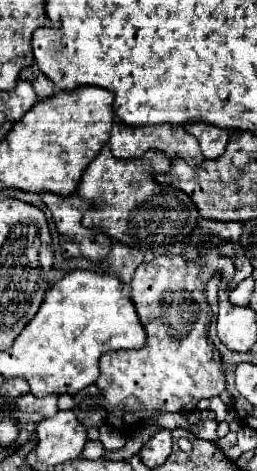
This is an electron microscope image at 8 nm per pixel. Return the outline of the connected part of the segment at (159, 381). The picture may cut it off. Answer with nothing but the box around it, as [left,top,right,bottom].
[96,247,234,435]

